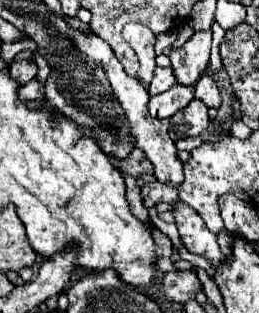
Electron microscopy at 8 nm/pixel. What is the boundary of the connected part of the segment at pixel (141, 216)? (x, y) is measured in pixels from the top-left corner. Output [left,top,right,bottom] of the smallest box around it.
[126,178,152,224]

